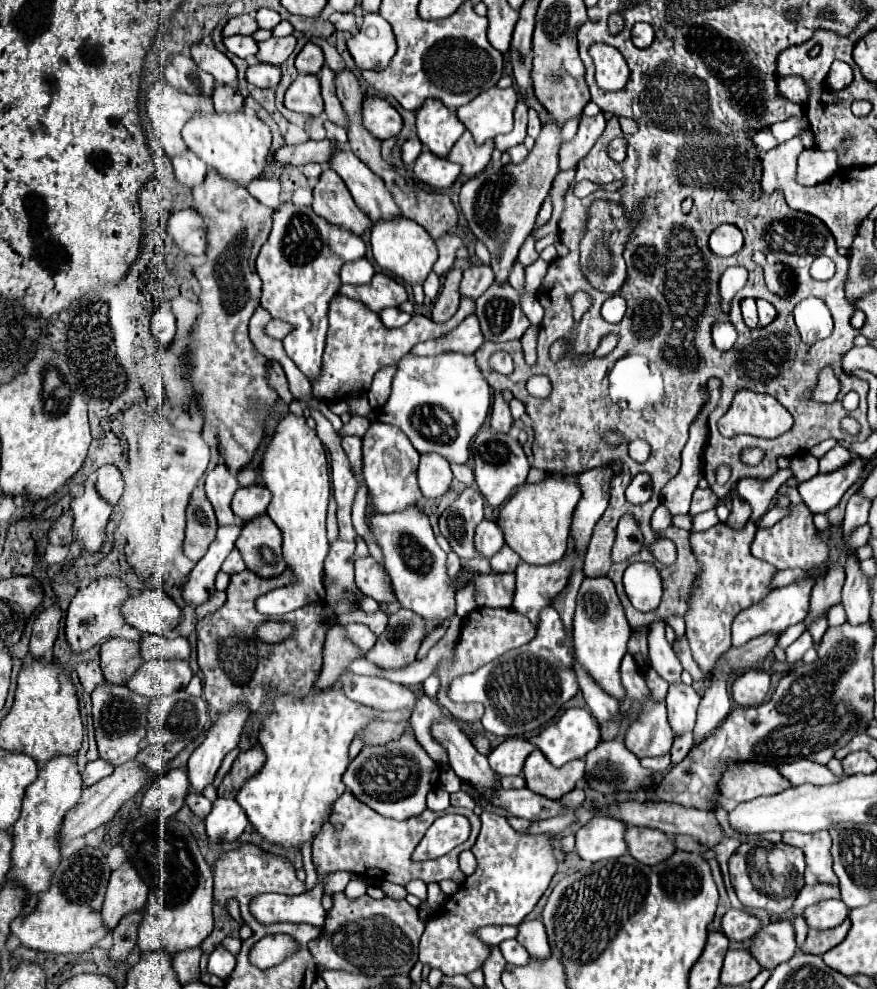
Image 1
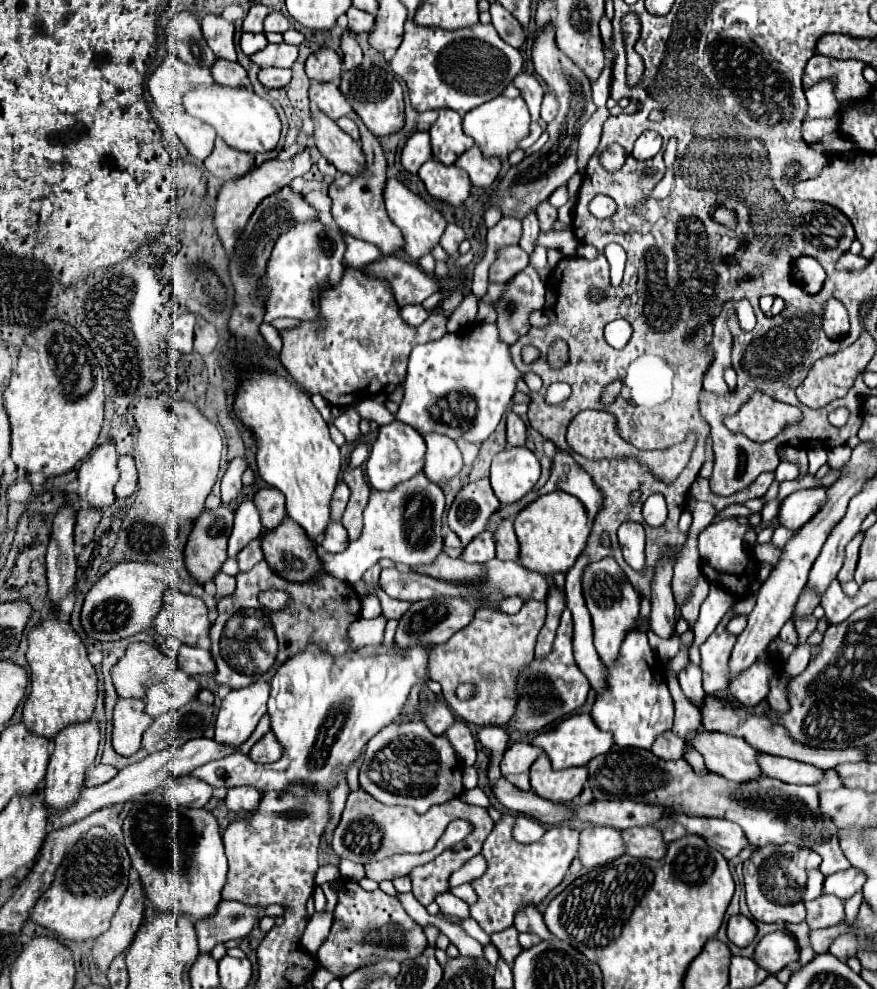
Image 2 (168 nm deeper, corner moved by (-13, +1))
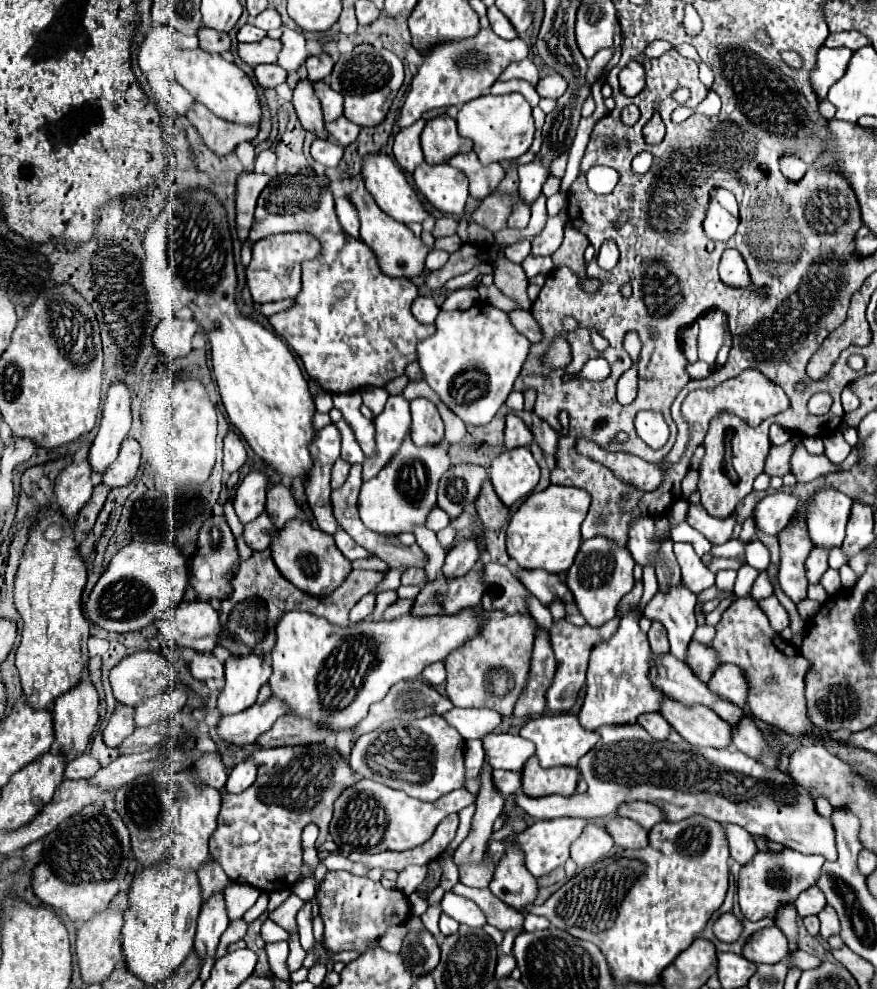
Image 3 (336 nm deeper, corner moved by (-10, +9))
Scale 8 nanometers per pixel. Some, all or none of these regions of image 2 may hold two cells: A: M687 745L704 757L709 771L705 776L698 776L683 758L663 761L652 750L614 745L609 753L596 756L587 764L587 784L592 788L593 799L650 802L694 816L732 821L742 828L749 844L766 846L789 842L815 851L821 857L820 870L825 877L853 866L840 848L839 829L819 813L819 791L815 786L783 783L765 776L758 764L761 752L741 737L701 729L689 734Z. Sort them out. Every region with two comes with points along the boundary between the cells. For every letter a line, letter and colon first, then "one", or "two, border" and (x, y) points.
A: two, border (709, 772), (716, 773), (728, 781), (738, 784), (758, 780), (764, 776)

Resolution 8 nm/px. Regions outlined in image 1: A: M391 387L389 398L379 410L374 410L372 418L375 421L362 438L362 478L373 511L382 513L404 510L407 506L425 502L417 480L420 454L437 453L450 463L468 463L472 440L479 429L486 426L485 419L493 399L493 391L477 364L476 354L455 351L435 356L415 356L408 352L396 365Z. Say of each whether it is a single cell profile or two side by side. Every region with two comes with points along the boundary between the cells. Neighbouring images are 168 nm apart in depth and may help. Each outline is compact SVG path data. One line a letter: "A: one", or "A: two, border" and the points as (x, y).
A: two, border (374, 421), (396, 425), (420, 453)

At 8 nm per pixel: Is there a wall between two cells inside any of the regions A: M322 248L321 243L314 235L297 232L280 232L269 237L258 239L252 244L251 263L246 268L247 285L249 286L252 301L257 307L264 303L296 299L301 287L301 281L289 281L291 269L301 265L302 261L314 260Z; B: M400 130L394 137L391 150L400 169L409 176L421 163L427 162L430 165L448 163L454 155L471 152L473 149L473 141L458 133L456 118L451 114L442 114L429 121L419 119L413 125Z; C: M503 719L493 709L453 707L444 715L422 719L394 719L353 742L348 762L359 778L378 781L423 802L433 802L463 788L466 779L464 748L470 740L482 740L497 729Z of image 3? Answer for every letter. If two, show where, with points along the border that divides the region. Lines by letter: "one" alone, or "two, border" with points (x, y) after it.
A: one
B: two, border (426, 121), (419, 135), (420, 149), (424, 161)
C: two, border (441, 716), (455, 729), (466, 741)

